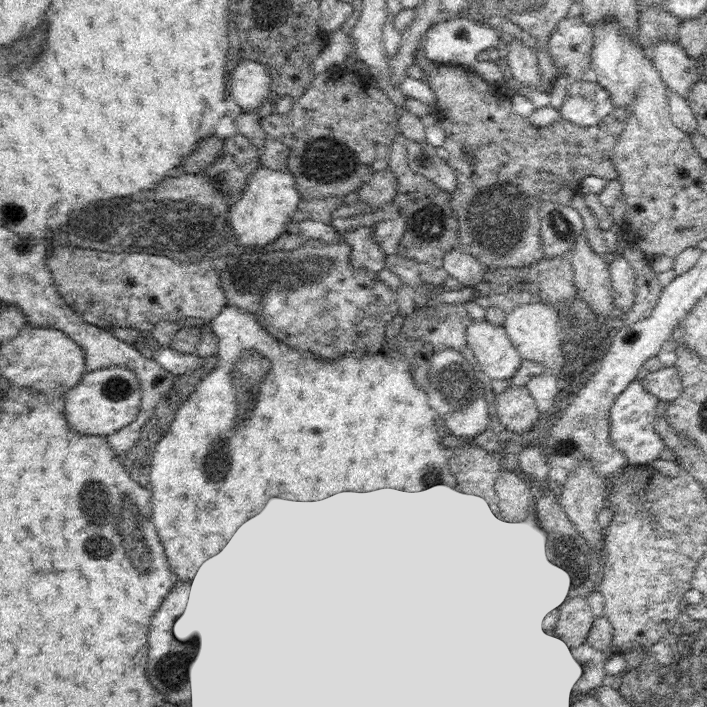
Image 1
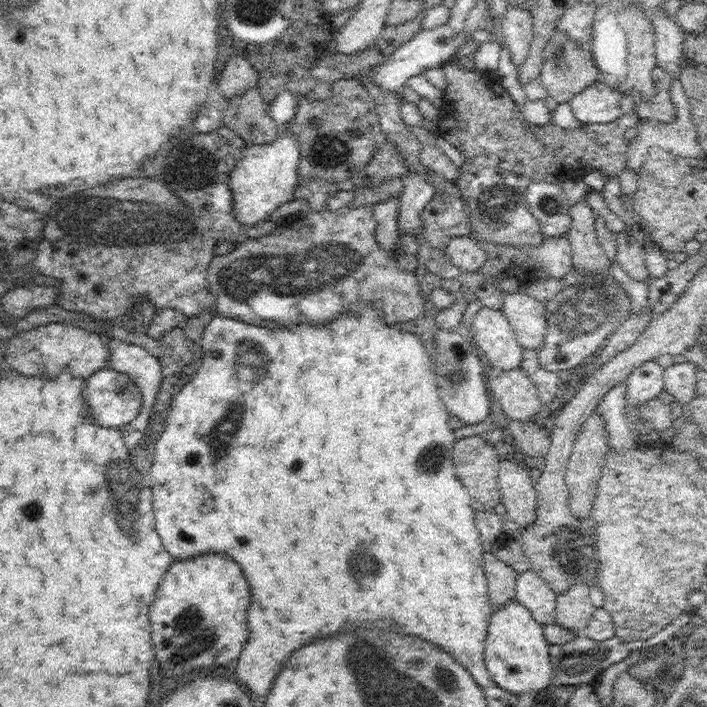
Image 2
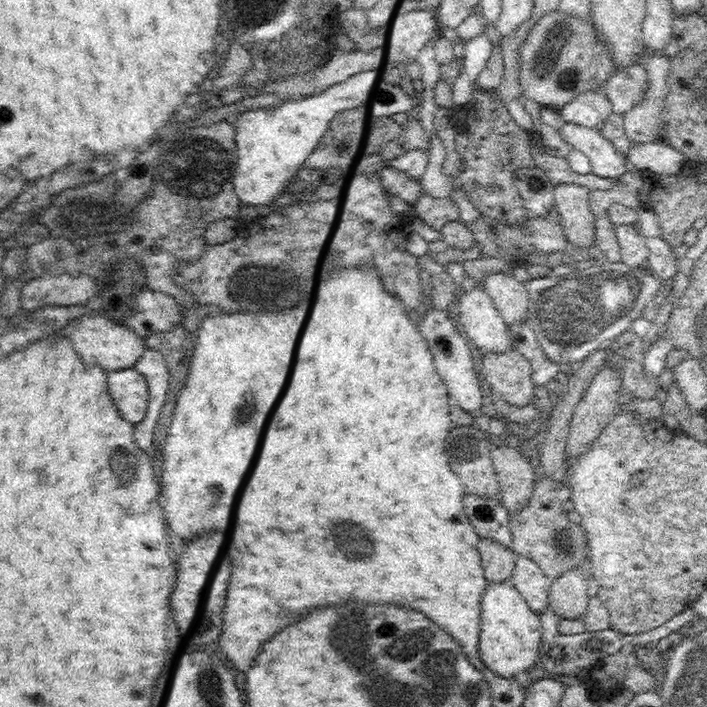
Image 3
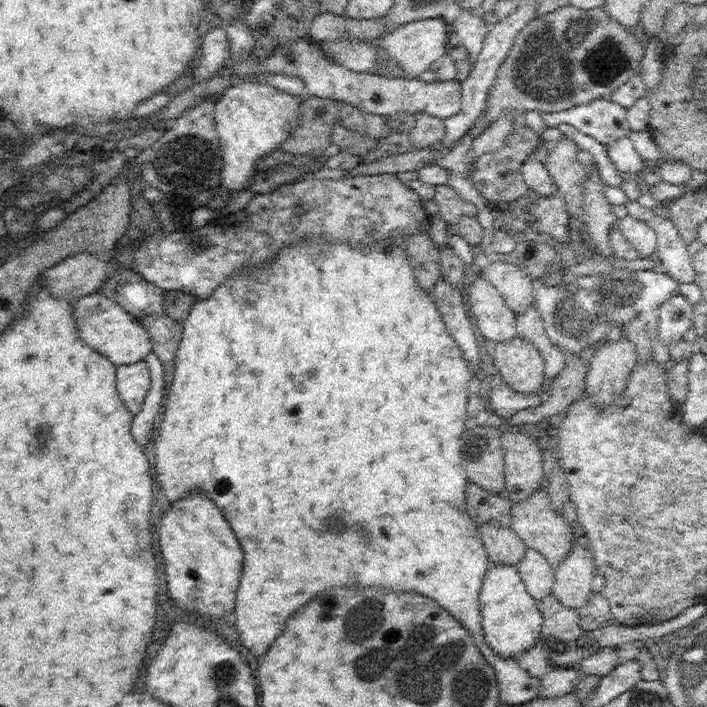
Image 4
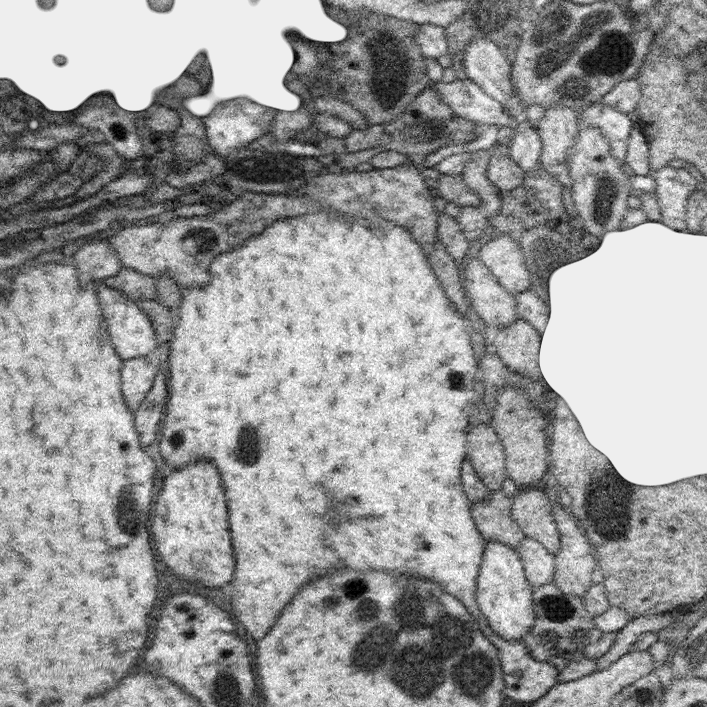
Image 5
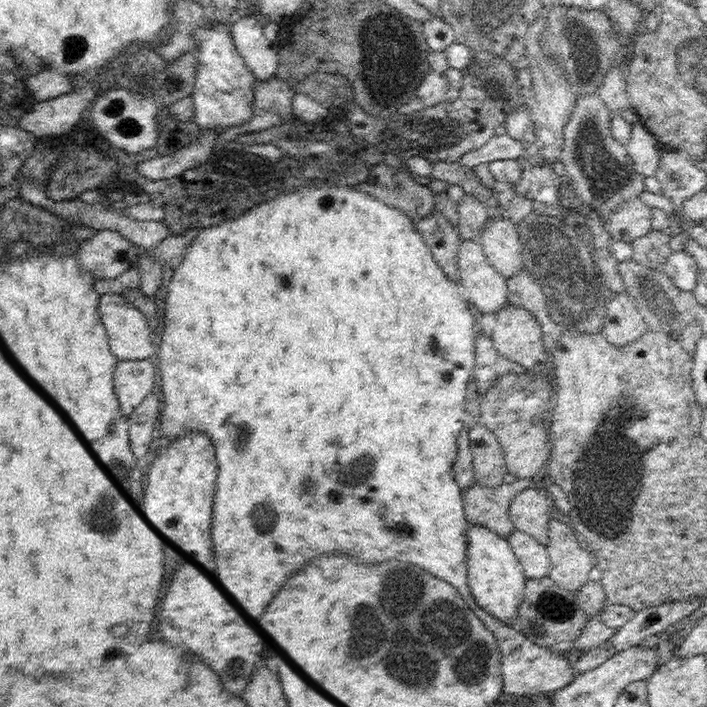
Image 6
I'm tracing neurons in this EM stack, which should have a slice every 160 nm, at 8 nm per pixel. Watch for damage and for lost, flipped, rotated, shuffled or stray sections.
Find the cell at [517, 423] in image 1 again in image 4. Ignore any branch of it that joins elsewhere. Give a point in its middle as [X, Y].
[521, 365]

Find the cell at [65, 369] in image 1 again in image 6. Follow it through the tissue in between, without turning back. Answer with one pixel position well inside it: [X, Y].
[130, 335]

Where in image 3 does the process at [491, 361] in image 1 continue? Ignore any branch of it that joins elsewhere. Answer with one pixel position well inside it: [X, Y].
[480, 318]

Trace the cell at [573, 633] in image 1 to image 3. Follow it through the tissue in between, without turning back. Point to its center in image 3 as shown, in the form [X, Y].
[569, 599]

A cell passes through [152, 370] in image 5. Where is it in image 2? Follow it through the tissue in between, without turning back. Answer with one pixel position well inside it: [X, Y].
[115, 400]

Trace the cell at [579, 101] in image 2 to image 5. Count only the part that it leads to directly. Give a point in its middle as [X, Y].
[614, 126]

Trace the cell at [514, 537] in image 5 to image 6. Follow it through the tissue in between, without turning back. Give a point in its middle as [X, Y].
[489, 508]

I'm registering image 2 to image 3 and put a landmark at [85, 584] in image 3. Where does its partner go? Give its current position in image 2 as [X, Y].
[80, 582]

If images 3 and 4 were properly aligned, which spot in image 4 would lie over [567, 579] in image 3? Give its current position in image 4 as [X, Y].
[571, 580]

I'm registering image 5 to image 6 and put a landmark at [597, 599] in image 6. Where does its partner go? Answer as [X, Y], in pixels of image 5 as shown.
[602, 595]

